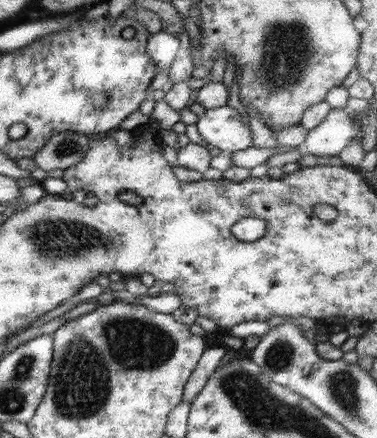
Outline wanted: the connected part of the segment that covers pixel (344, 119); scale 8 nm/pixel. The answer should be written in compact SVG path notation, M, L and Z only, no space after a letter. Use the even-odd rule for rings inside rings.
M332 109L312 129L307 130L300 146L302 154L318 157L338 156L340 151L357 135L358 127L346 109Z

